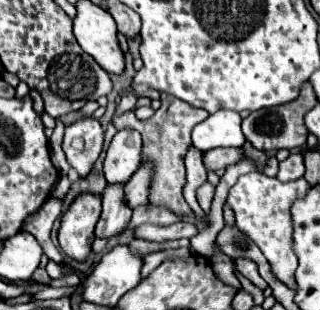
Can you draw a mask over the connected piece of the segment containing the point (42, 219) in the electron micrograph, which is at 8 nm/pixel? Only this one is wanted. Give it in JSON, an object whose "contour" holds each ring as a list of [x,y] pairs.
{"contour":[[[50,196],[48,202],[36,214],[30,214],[22,226],[24,230],[32,230],[32,234],[36,236],[36,240],[44,248],[46,256],[56,262],[64,262],[64,256],[58,248],[54,248],[54,244],[50,240],[50,230],[52,230],[56,218],[62,214],[62,204],[64,204],[62,198]]]}

